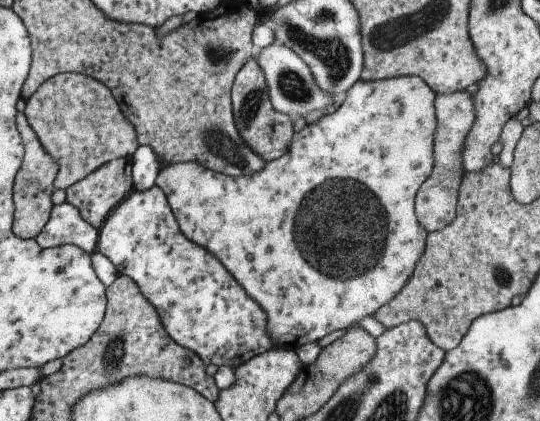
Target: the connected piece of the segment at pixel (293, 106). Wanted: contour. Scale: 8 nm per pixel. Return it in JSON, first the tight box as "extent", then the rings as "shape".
{"extent":[255,43,334,121],"shape":[[[279,43],[268,45],[260,51],[258,57],[255,59],[258,61],[261,71],[265,76],[272,106],[278,112],[287,114],[293,121],[300,115],[305,117],[308,113],[311,113],[311,111],[315,111],[315,109],[323,109],[334,101],[333,96],[324,92],[314,82],[313,74],[311,73],[309,66],[301,59],[301,56],[297,55],[296,51],[289,49],[286,45],[281,45]]]}

